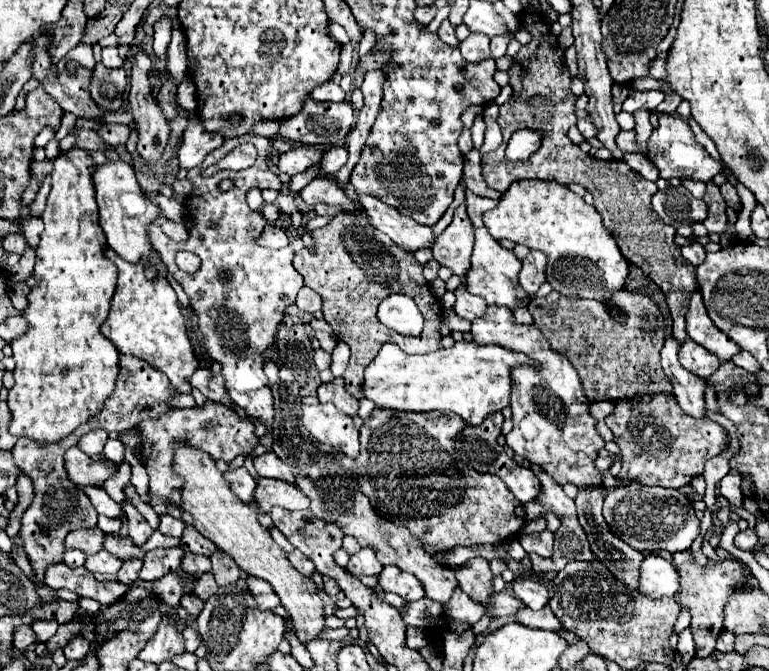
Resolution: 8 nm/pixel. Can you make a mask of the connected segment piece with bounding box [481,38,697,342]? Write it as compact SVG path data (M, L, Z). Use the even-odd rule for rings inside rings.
M533 40L515 56L513 66L509 72L509 84L513 88L511 100L507 100L501 106L499 112L499 126L503 132L503 144L485 154L481 158L483 178L489 188L505 192L511 182L521 178L539 178L539 180L555 180L559 184L571 184L577 182L587 188L587 192L595 198L595 208L603 216L605 228L613 234L621 254L635 266L639 266L665 294L669 312L673 318L673 336L683 342L687 340L685 332L685 314L687 314L687 302L689 294L697 288L695 280L695 268L693 264L685 262L681 256L681 248L675 244L675 230L663 222L657 222L657 214L653 214L653 208L649 206L649 198L653 192L653 182L639 176L635 170L631 170L625 162L617 160L599 160L589 158L579 146L575 146L567 138L567 130L571 124L575 124L575 100L577 96L571 92L571 76L569 68L565 64L565 50L557 46L557 40ZM523 66L527 66L527 78L519 80ZM521 128L541 130L543 140L541 148L527 160L519 162L507 162L505 160L505 144L509 136Z

